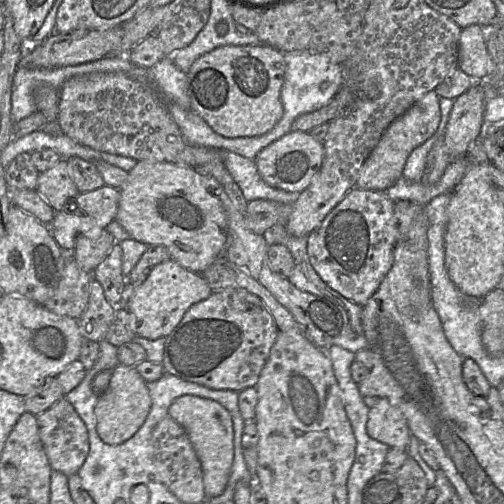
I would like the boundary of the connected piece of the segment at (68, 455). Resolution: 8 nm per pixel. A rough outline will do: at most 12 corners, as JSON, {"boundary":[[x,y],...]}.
{"boundary":[[62,397],[36,416],[52,470],[77,474],[87,428]]}

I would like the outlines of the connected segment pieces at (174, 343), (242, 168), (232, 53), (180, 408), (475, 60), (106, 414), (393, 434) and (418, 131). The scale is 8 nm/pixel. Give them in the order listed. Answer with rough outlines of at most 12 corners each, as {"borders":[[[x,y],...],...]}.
{"borders":[[[213,291],[166,337],[162,366],[239,393],[278,333],[258,296]],[[227,150],[222,162],[247,202],[292,207],[298,193],[268,185],[254,160]],[[222,46],[187,72],[191,109],[226,138],[283,116],[284,53]],[[176,398],[171,419],[201,463],[206,499],[225,490],[233,422],[220,403]],[[482,26],[461,30],[458,68],[486,83],[492,61]],[[117,365],[98,397],[96,430],[108,445],[129,440],[151,408],[135,366]],[[388,399],[370,408],[368,435],[390,448],[406,450],[410,431]],[[431,90],[390,124],[364,162],[357,188],[384,192],[410,153],[438,129]]]}

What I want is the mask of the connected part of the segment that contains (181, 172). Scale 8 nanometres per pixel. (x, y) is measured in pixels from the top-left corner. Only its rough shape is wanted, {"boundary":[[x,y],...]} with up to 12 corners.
{"boundary":[[137,161],[115,217],[201,274],[224,256],[217,183]]}

